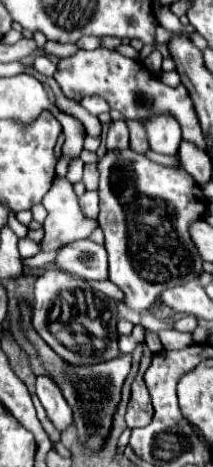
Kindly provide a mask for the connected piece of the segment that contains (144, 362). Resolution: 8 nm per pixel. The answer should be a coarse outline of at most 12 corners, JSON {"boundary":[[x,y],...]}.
{"boundary":[[142,356],[128,402],[128,428],[148,426],[154,414],[144,372],[150,358]]}

